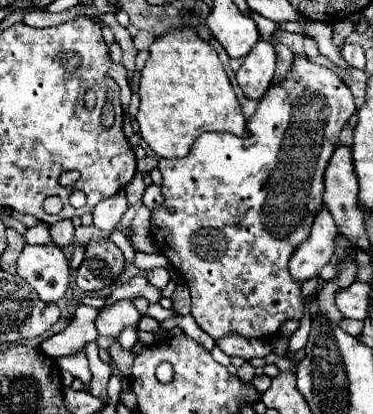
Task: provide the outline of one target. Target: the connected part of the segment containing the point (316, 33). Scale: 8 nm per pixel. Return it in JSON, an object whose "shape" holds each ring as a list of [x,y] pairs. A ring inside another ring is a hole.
{"shape":[[[305,20],[307,22],[307,36],[311,36],[317,46],[319,46],[319,52],[323,56],[327,56],[331,62],[335,62],[339,68],[347,68],[349,64],[341,58],[339,50],[333,46],[331,42],[331,34],[333,34],[333,26],[331,24],[325,24],[325,22],[311,22],[311,20]]]}

